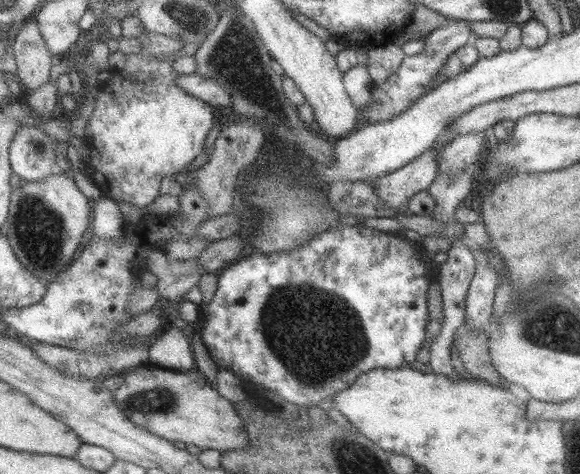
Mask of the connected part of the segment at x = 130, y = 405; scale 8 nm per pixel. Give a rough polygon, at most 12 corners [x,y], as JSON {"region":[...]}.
{"region":[[148,363],[115,400],[137,426],[219,452],[250,443],[198,370]]}

